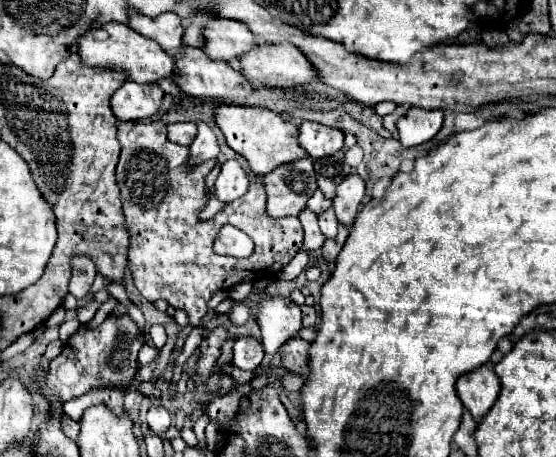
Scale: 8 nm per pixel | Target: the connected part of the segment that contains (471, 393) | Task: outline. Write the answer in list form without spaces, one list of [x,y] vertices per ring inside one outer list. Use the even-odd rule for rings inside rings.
[[[480,366],[470,374],[462,374],[462,378],[458,378],[456,390],[464,408],[470,410],[474,418],[480,418],[496,402],[500,394],[500,380],[496,378],[494,370],[490,370],[488,366]]]

